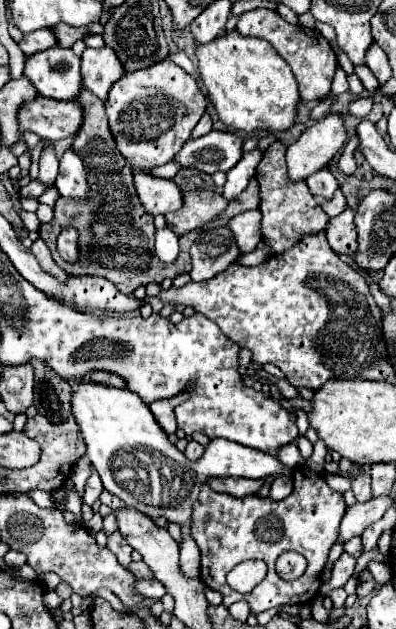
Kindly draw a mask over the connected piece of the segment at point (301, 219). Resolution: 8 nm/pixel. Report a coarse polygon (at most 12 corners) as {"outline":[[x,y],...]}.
{"outline":[[286,142],[256,168],[262,238],[274,254],[326,228],[306,182],[286,170]]}

